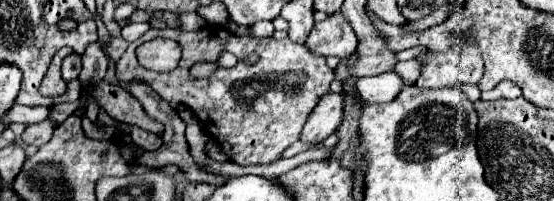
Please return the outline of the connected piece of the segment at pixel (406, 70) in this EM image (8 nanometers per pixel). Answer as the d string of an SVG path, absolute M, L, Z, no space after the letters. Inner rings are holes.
M412 58L412 60L406 60L406 62L398 62L398 68L394 68L394 72L398 72L404 78L406 84L414 84L416 78L420 76L420 70L422 70L420 66L422 64L416 58Z

